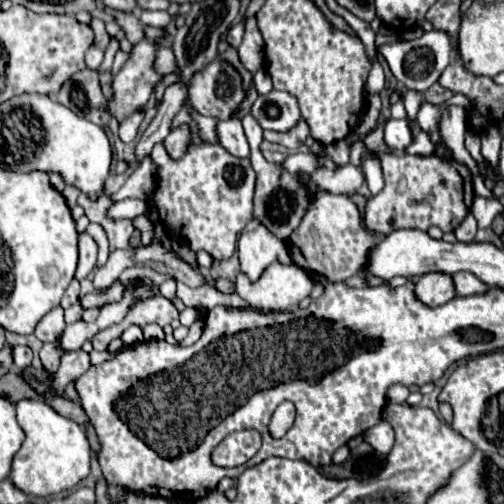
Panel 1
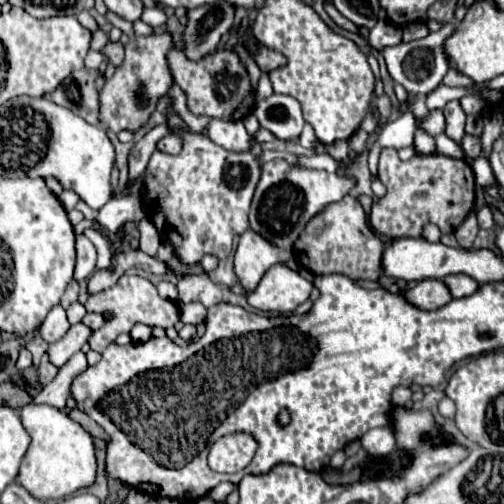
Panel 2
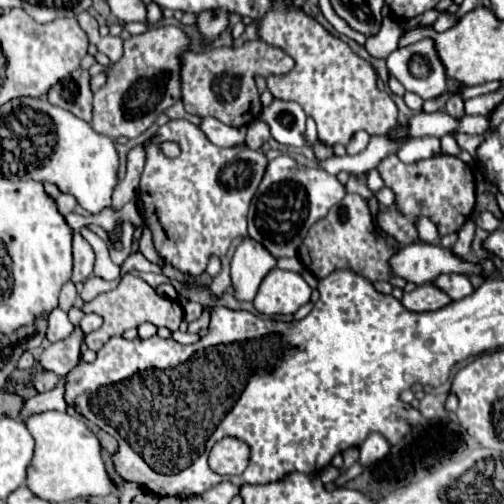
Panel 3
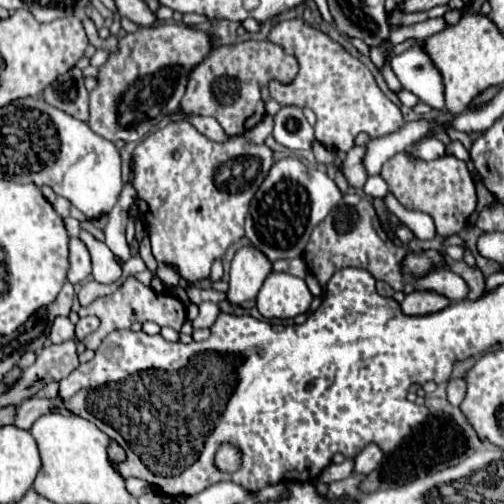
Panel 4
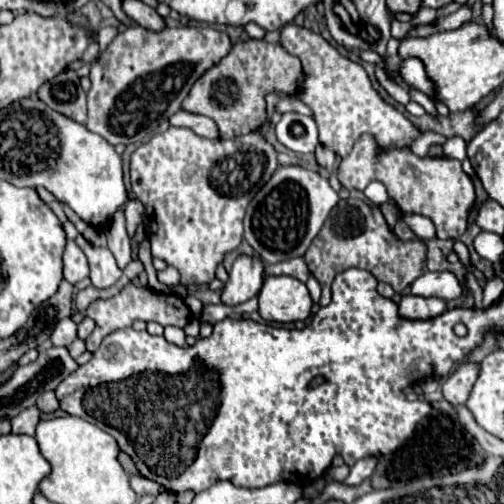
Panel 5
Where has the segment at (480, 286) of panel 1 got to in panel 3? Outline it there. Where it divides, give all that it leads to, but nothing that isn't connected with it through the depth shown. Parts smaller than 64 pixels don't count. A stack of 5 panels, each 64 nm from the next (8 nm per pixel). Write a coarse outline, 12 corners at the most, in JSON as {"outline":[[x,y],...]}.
{"outline":[[464,274],[438,276],[434,280],[452,300],[474,292]]}

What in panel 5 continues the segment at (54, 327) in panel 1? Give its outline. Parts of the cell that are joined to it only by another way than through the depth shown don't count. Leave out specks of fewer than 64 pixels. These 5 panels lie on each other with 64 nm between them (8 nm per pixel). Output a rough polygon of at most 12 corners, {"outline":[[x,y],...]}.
{"outline":[[72,318],[56,324],[54,346],[70,346],[76,340],[76,324]]}

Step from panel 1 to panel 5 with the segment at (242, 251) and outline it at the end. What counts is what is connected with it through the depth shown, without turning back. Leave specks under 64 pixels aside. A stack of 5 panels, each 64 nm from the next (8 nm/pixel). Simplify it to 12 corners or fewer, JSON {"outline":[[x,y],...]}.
{"outline":[[238,256],[222,290],[228,306],[256,296],[264,262]]}

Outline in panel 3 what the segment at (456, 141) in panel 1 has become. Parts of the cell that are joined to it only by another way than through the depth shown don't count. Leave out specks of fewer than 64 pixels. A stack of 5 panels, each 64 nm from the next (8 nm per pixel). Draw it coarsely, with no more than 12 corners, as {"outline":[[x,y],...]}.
{"outline":[[458,94],[446,102],[452,118],[464,116],[464,102]]}

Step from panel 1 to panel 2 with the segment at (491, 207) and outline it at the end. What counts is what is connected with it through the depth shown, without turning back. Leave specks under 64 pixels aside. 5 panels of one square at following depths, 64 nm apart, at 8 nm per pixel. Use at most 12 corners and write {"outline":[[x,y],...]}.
{"outline":[[490,206],[476,210],[480,228],[494,226]]}

